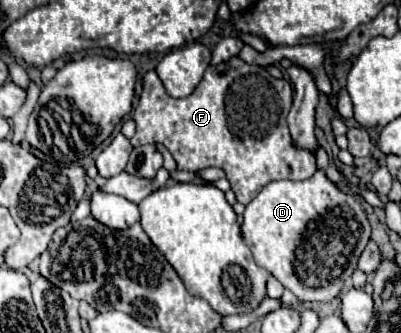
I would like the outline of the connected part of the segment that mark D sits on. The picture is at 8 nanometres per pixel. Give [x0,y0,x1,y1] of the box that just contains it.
[241,148,371,303]

